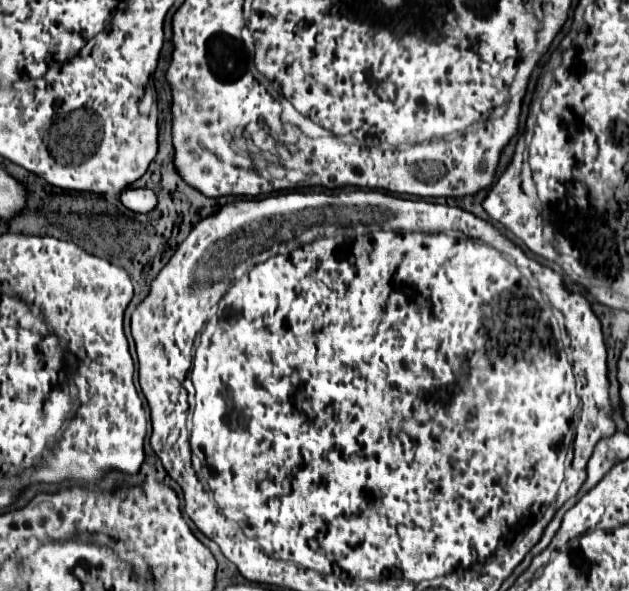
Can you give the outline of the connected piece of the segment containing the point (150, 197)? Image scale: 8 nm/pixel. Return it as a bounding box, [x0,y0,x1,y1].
[119,188,157,214]

